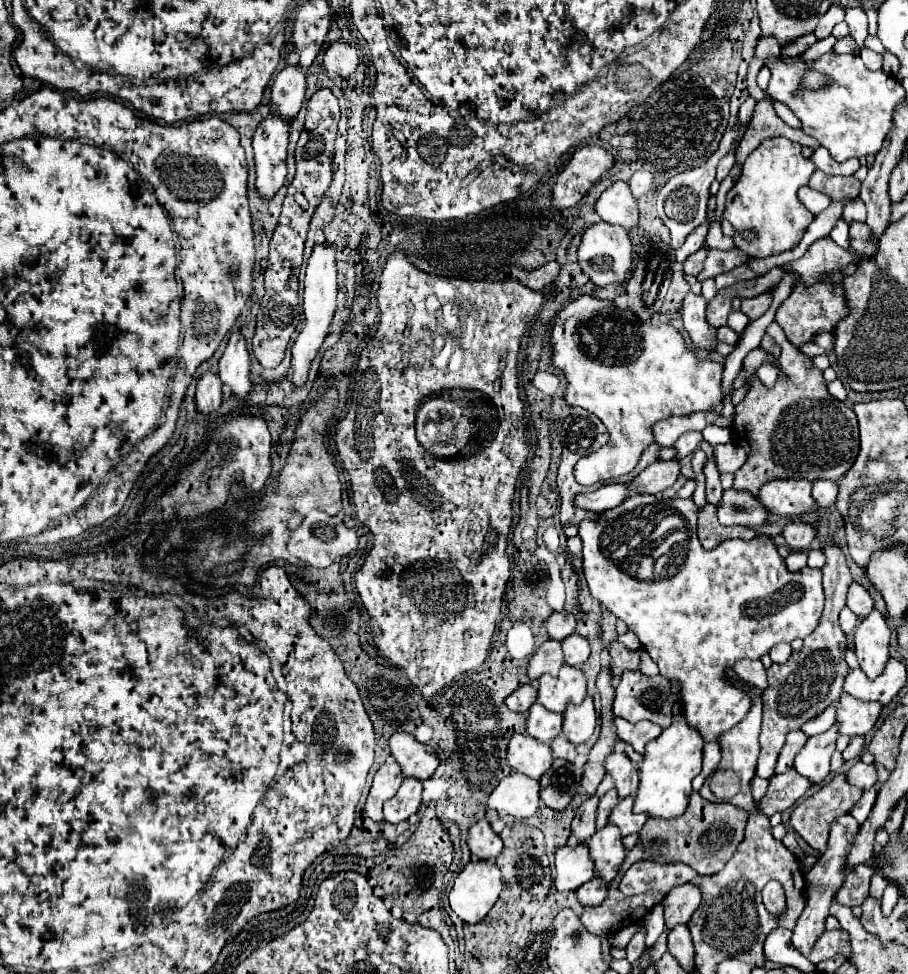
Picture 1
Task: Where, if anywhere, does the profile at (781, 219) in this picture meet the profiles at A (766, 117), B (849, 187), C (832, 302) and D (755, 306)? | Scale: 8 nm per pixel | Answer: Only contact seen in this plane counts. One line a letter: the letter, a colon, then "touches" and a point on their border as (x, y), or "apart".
A: touches (770, 137)
B: touches (810, 177)
C: apart
D: apart

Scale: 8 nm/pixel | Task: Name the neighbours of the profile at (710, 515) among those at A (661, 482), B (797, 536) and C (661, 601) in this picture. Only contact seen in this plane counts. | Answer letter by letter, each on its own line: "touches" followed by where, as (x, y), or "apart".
A: apart
B: apart
C: touches (721, 542)

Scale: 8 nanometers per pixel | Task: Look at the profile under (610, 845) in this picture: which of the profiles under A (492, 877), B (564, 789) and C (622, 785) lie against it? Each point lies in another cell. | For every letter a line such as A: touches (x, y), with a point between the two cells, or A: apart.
A: apart
B: apart
C: apart

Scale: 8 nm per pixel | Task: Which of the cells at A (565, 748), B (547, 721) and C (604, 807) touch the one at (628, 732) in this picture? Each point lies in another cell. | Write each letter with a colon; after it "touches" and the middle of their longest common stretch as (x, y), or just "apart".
A: apart
B: apart
C: apart

